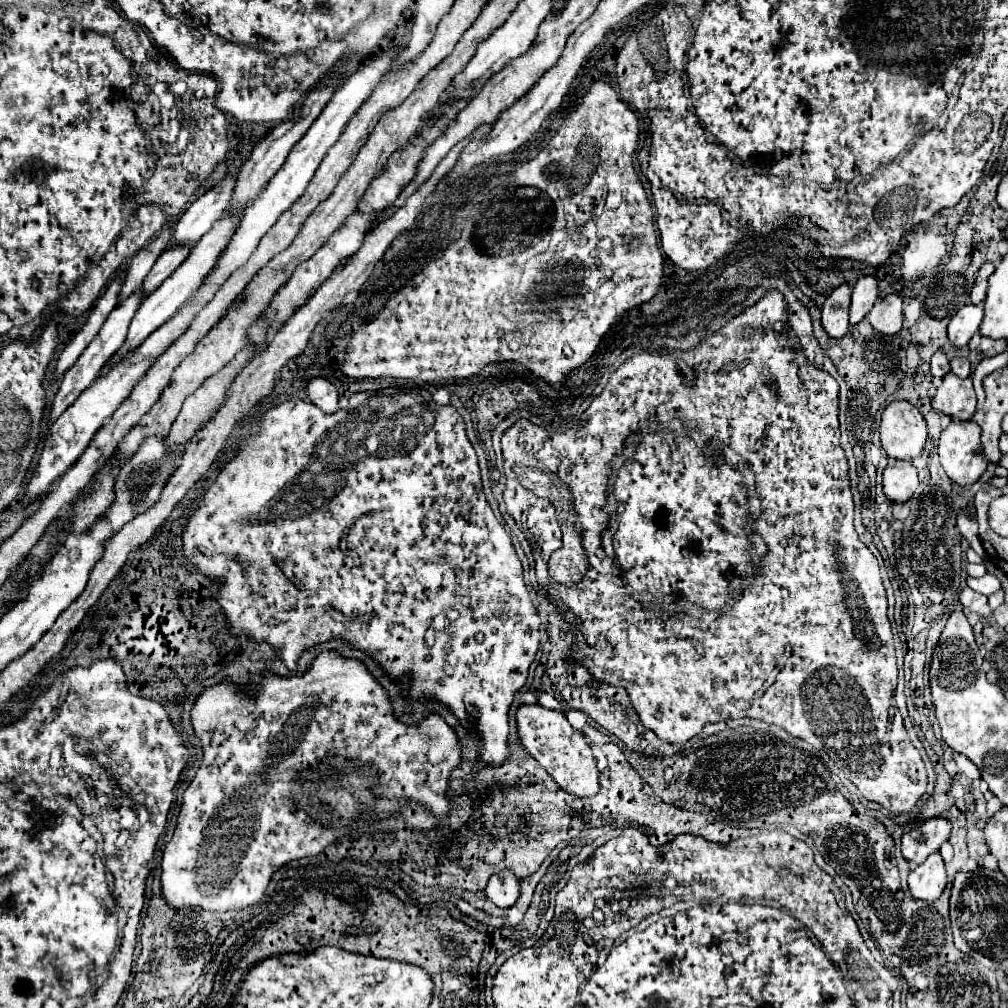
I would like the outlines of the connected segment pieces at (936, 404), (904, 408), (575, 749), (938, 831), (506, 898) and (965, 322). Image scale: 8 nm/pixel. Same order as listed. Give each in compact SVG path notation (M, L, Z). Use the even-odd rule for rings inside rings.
M947 373L943 383L931 397L931 407L949 417L969 421L975 413L975 391L971 379L961 379L955 373Z
M893 401L883 411L879 433L881 445L891 459L911 461L925 447L927 425L915 405L909 401Z
M521 705L517 709L517 727L519 739L525 749L537 759L537 763L555 779L555 783L563 791L575 797L591 797L599 791L599 771L591 747L587 745L585 737L569 725L563 713L545 709L541 705Z
M933 817L903 835L901 853L911 863L923 863L927 855L941 849L951 835L951 823L943 817Z
M501 871L493 875L485 887L485 895L489 901L493 901L497 907L507 909L511 907L519 897L519 879L513 875L513 871Z
M965 305L957 311L957 315L947 325L947 337L955 347L963 347L969 343L975 331L979 331L983 319L983 307Z

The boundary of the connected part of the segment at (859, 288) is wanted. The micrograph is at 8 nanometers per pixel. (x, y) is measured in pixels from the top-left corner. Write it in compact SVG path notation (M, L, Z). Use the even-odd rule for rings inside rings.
M871 275L861 277L855 287L853 287L853 297L851 297L851 313L849 313L849 323L857 325L861 319L867 317L871 307L877 301L877 281Z

